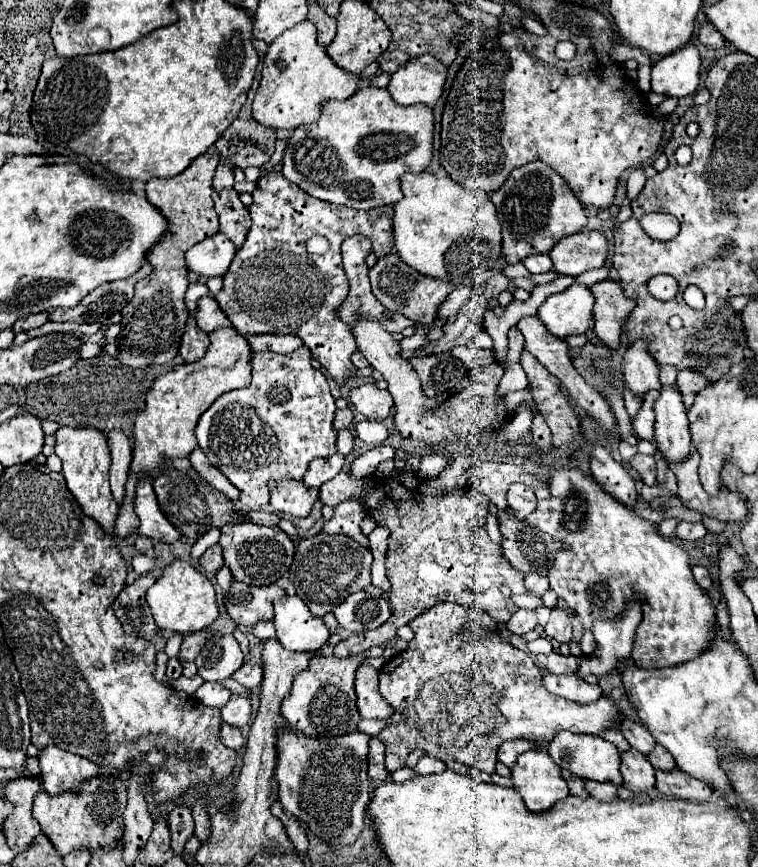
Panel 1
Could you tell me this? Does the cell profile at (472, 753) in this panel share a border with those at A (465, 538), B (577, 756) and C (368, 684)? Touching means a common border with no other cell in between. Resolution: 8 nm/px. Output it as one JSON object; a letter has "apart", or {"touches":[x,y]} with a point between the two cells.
{"A":{"touches":[446,600]},"B":{"touches":[570,731]},"C":{"touches":[382,694]}}

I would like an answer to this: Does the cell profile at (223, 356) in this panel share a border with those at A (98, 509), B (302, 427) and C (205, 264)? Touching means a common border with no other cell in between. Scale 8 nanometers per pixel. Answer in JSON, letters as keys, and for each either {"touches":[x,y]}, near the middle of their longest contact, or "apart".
{"A":{"touches":[116,518]},"B":{"touches":[203,413]},"C":"apart"}

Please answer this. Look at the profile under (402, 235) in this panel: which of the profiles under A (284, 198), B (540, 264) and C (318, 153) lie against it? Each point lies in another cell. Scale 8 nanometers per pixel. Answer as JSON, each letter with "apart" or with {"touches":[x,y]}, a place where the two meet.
{"A":{"touches":[392,227]},"B":"apart","C":{"touches":[401,187]}}

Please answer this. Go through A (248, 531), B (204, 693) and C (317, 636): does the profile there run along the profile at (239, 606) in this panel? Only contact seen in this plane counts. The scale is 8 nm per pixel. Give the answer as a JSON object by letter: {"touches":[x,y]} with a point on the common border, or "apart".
{"A":{"touches":[252,585]},"B":"apart","C":{"touches":[273,605]}}

